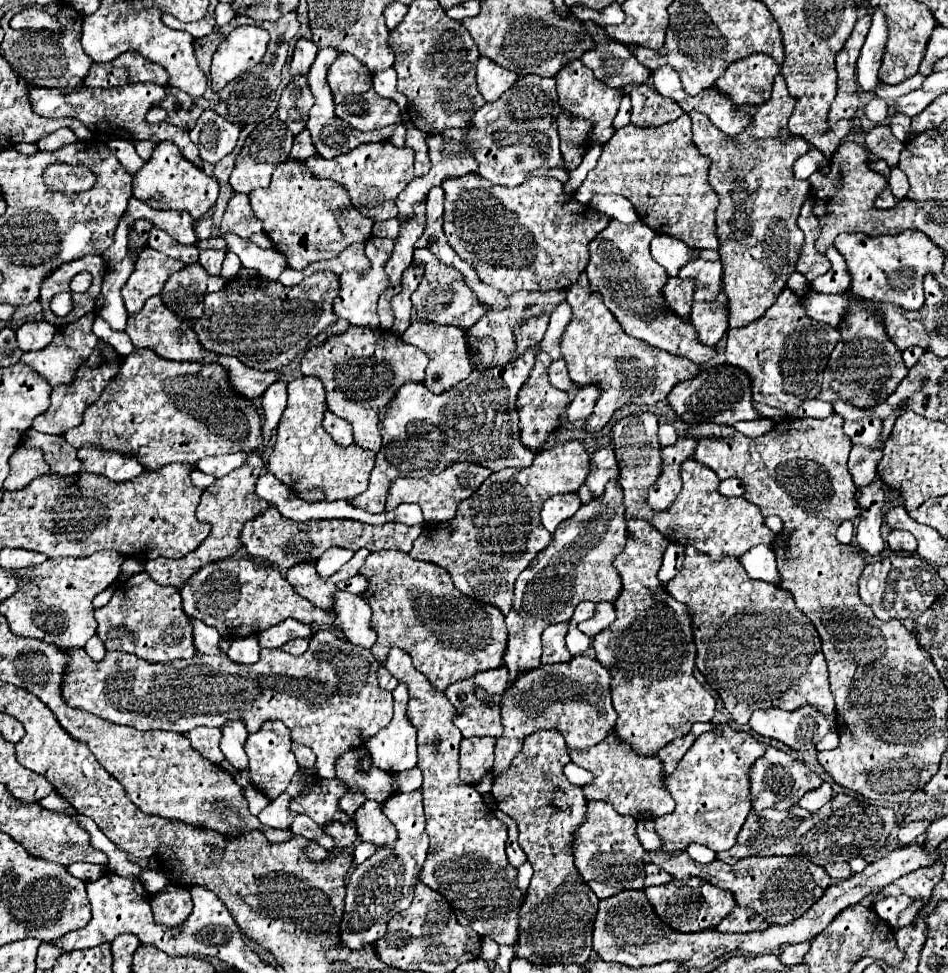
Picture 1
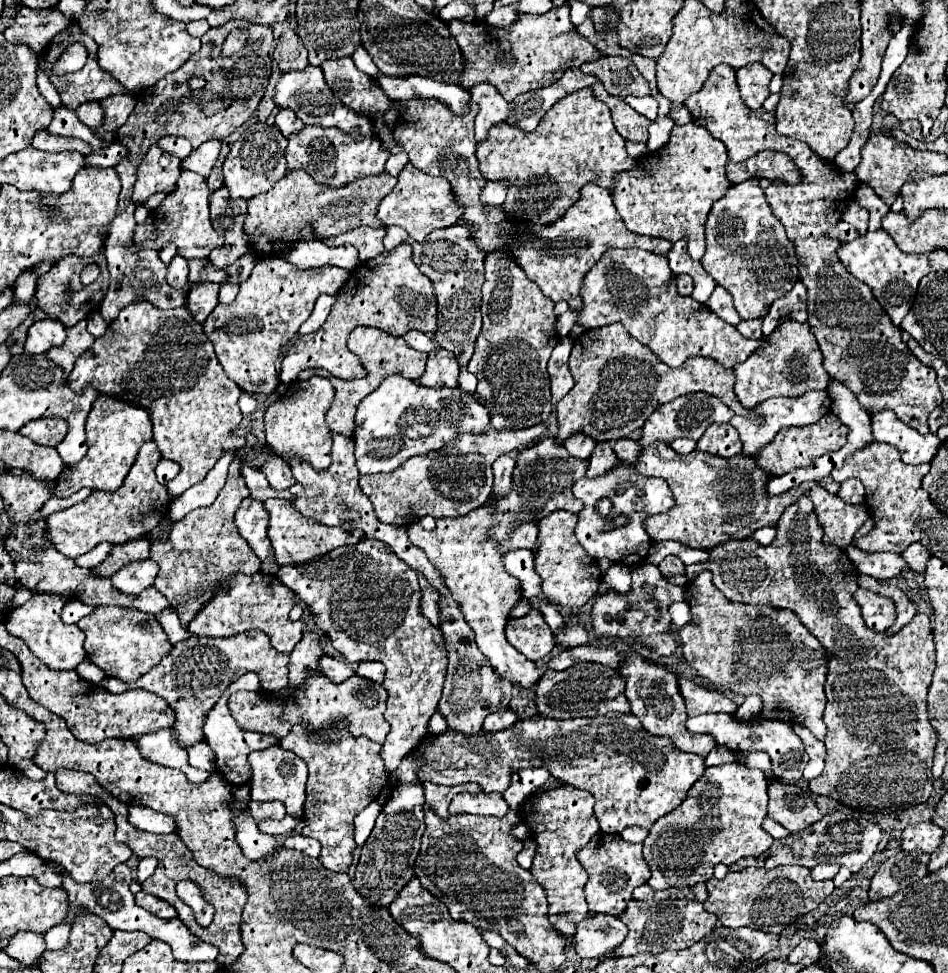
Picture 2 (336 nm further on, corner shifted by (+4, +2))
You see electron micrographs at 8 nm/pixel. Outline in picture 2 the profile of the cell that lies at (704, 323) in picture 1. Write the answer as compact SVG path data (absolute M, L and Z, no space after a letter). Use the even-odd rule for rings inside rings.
M757 180L733 184L733 188L711 206L705 240L707 248L701 266L733 296L743 320L765 318L771 304L783 298L799 280L795 244L787 238L783 224L773 216Z

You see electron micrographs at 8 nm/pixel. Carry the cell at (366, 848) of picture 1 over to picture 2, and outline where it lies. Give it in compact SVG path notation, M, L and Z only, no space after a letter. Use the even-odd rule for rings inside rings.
M373 800L363 812L357 814L357 818L355 818L355 842L357 842L357 846L365 844L365 840L369 838L379 812L381 812L381 804L377 800Z

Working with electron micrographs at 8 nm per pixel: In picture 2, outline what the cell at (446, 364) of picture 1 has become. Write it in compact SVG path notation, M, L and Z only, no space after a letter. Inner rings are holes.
M439 350L429 356L427 370L419 378L429 388L457 388L459 386L459 364L449 350Z

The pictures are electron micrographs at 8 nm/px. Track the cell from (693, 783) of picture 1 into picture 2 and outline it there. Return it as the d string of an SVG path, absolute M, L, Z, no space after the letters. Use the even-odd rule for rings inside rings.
M731 762L731 764L721 764L721 766L707 768L705 774L701 776L701 780L697 780L697 782L693 784L693 788L689 790L689 796L683 800L683 804L681 804L677 810L673 810L673 812L669 812L667 816L663 816L661 820L657 820L657 822L653 824L653 828L649 830L649 836L643 840L643 858L647 860L647 864L649 864L649 868L651 868L651 878L649 878L647 884L649 884L653 890L691 888L691 886L695 886L695 884L699 884L699 882L711 880L711 878L713 878L713 866L719 864L719 862L723 862L723 864L729 866L729 864L733 864L733 862L737 862L737 860L741 860L741 858L745 858L745 856L761 856L761 854L773 844L773 838L761 828L765 816L767 816L767 780L765 780L765 776L763 776L761 770L751 770L751 768L747 768L747 766L739 764L739 762Z

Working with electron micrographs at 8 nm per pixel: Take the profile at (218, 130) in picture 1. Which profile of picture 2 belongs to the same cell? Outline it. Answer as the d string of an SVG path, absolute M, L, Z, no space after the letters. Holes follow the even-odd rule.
M209 140L209 142L203 142L197 150L193 150L181 164L183 170L189 170L189 172L195 172L199 176L207 176L219 156L219 148L221 144L217 140Z

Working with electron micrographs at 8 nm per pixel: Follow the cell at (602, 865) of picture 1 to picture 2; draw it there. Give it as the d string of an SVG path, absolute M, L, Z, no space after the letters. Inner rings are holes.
M599 832L597 836L593 836L593 840L583 850L579 850L577 858L579 858L581 866L589 872L585 896L587 896L591 914L619 916L627 908L629 900L633 898L633 890L649 880L651 872L643 858L641 848L643 848L641 844L625 842L619 834Z

